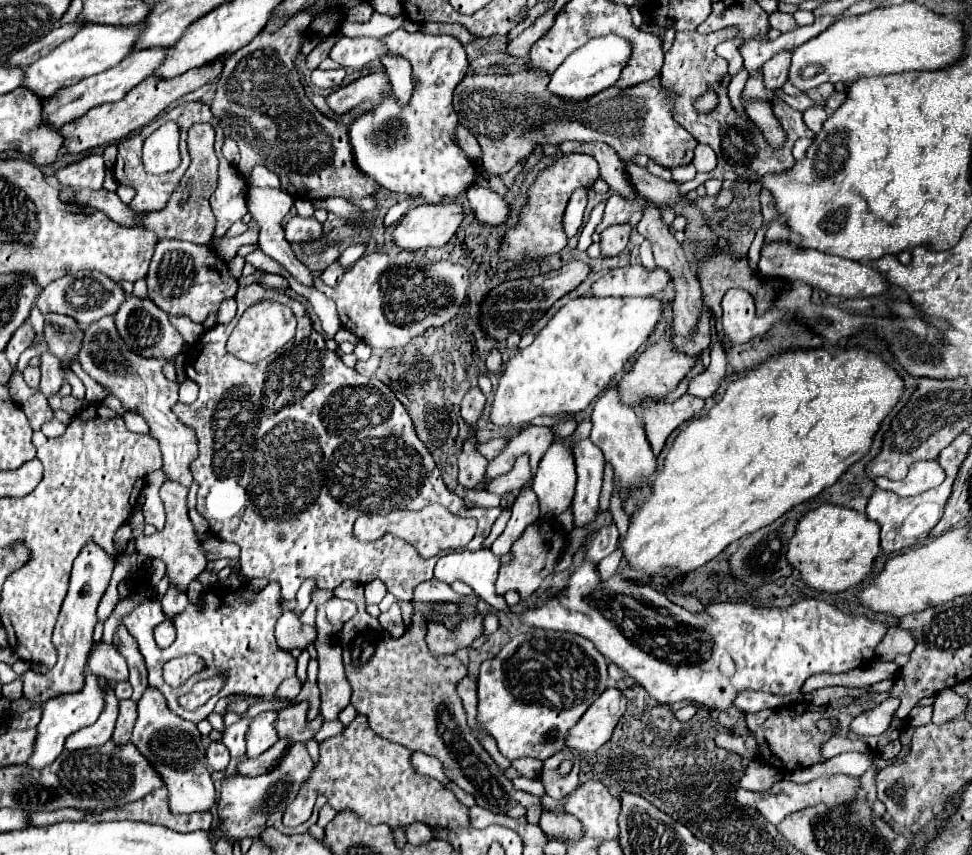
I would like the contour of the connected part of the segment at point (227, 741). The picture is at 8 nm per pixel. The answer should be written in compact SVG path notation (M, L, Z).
M242 715L242 719L224 729L222 743L228 747L232 757L244 757L246 753L246 729L250 727L250 717Z

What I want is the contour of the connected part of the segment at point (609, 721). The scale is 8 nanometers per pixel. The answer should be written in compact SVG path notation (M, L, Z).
M608 687L570 729L566 745L576 751L596 751L610 739L624 711L626 697L620 693L620 689Z

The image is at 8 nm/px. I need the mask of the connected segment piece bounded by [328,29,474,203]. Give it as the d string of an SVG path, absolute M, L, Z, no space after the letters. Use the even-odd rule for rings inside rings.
M396 29L382 41L376 41L372 37L340 37L336 45L330 49L328 57L341 67L351 67L351 65L366 65L366 61L372 61L380 57L382 53L400 53L412 63L412 75L418 77L420 85L412 91L412 99L408 107L400 107L394 99L392 89L382 100L382 103L372 111L362 117L358 117L350 125L350 143L354 147L354 159L356 165L370 177L374 177L382 189L386 191L396 191L396 193L408 193L408 195L418 195L424 197L428 203L440 203L444 195L458 195L466 191L474 179L474 167L470 159L458 149L458 145L452 141L454 137L454 127L458 123L456 111L452 107L452 91L454 87L466 76L468 69L468 59L466 59L466 49L464 45L452 37L452 35L426 35L422 31L408 33L404 29ZM392 124L398 124L398 131L402 134L398 137L392 128Z

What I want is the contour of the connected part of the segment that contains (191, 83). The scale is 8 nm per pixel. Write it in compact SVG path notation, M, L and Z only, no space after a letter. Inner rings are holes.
M214 59L210 65L194 67L194 69L182 73L180 77L172 77L172 79L148 77L148 79L144 79L124 99L112 101L112 103L106 103L106 105L98 105L98 107L90 109L90 113L86 113L86 117L80 117L74 123L64 125L64 129L62 129L64 147L68 149L68 153L84 153L88 149L94 149L94 147L100 147L100 145L108 145L108 143L116 143L116 141L128 137L132 131L138 131L144 125L148 125L168 105L172 105L178 97L184 97L186 93L196 91L202 85L210 83L212 79L216 79L222 73L222 65L224 65L224 59Z

